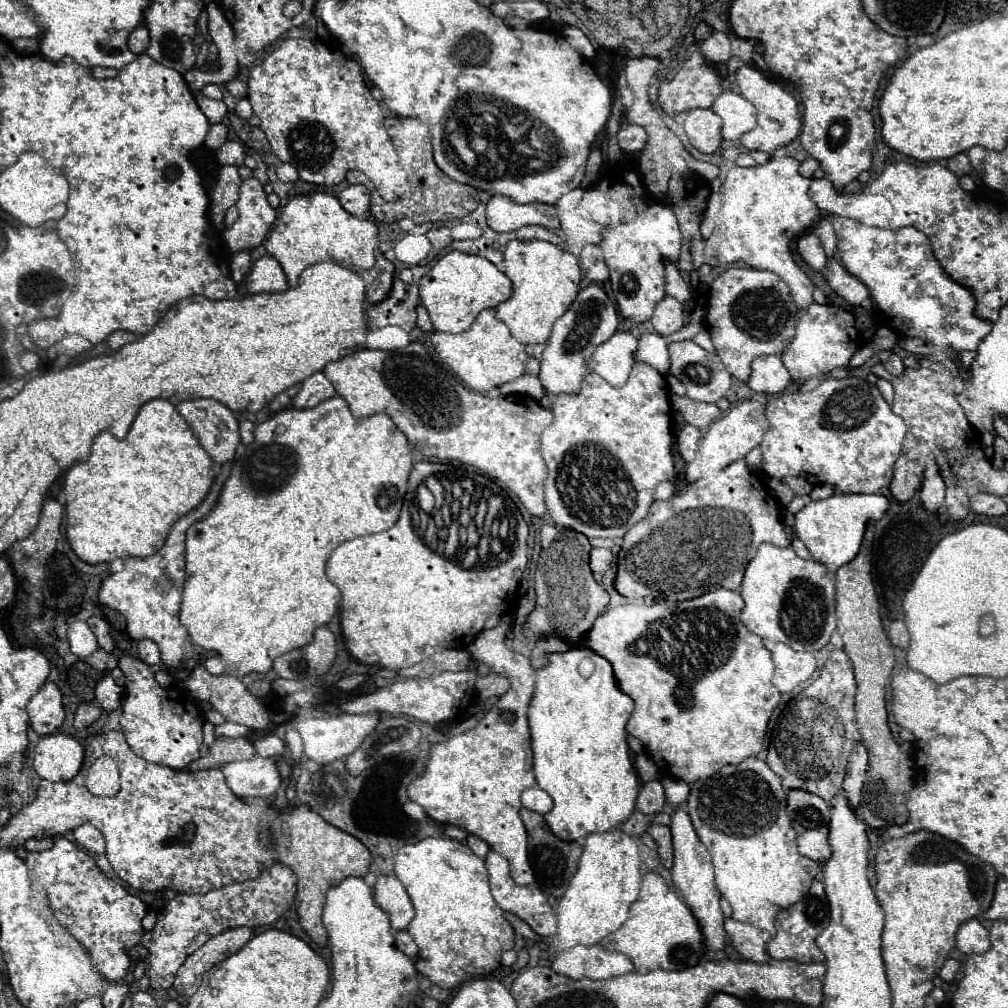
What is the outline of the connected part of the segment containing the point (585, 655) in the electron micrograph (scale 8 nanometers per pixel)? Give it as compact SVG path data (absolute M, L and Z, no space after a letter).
M572 648L566 654L550 654L548 658L550 658L550 666L542 668L542 670L536 670L536 692L534 692L534 698L532 698L530 708L528 708L528 720L530 720L530 732L532 732L532 752L534 752L534 774L536 774L536 784L544 792L548 792L550 798L552 798L552 802L554 802L552 810L548 814L544 814L544 820L550 826L550 830L560 840L564 840L564 842L580 842L588 834L610 832L610 830L618 828L634 812L636 796L638 796L638 790L640 790L640 780L638 780L636 768L632 764L632 758L628 754L630 750L628 750L628 744L626 744L626 730L624 730L626 720L630 718L630 714L634 710L634 702L626 694L620 694L620 690L616 686L616 680L612 678L612 666L610 666L610 662L604 660L604 658L600 658L598 654L592 654L590 650L584 650L584 648Z

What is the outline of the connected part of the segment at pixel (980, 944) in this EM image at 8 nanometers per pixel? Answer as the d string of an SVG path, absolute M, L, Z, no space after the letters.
M968 920L956 932L956 946L962 954L982 954L990 948L990 934L978 920Z

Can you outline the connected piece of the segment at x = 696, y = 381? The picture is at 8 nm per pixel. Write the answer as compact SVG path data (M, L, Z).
M684 340L684 342L672 342L668 344L668 352L670 352L670 376L676 376L684 386L686 386L686 396L696 400L696 402L718 402L720 398L724 398L724 394L730 390L732 378L726 372L724 364L720 362L720 358L716 354L706 352L704 348L700 348L698 344L694 344L692 340Z

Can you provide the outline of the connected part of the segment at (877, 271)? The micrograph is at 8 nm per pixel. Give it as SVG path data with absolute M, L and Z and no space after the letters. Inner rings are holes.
M834 216L832 218L836 236L838 236L838 252L836 256L842 260L844 268L860 278L868 290L876 306L888 314L892 320L892 326L902 332L904 336L918 336L926 342L938 344L938 346L952 346L954 350L976 350L978 344L990 334L992 324L988 320L980 320L974 316L974 298L970 290L962 288L960 284L952 282L948 274L940 268L936 262L928 238L916 230L916 228L900 228L900 230L884 230L884 228L872 228L866 224L860 224L850 218Z

